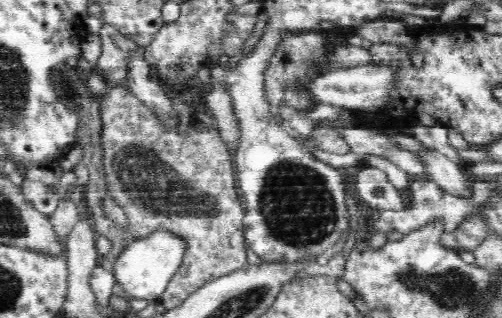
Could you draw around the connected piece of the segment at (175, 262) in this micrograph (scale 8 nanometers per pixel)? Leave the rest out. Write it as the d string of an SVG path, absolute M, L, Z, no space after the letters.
M158 231L144 236L132 245L127 245L114 262L115 280L127 291L131 298L146 299L149 302L158 300L164 293L171 277L180 270L182 258L185 256L185 243L180 236L170 232Z

